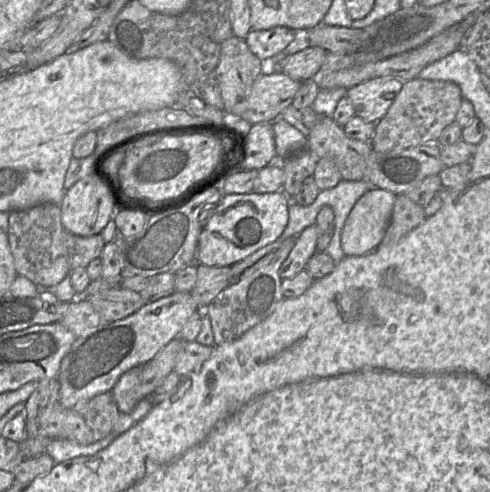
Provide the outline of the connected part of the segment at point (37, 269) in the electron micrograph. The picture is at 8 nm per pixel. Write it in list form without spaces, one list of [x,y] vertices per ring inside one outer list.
[[[54,203],[10,212],[7,236],[17,274],[42,288],[53,287],[69,275],[71,270],[63,244],[63,231],[60,206]]]

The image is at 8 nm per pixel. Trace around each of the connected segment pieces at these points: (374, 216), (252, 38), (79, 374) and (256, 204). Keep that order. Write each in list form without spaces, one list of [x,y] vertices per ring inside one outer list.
[[[374,189],[358,199],[341,232],[345,256],[362,256],[379,246],[390,223],[396,196],[387,190]]]
[[[276,26],[268,30],[250,30],[245,42],[250,51],[264,62],[273,61],[284,49],[297,43],[299,38],[299,32]]]
[[[175,292],[145,304],[122,320],[101,325],[84,336],[76,337],[61,361],[56,378],[60,385],[61,405],[74,409],[99,394],[112,391],[122,374],[152,360],[162,348],[180,335],[189,318],[197,312],[200,309],[191,292]]]
[[[284,190],[263,194],[224,195],[200,232],[196,261],[206,266],[232,266],[276,241],[288,224],[288,197]]]

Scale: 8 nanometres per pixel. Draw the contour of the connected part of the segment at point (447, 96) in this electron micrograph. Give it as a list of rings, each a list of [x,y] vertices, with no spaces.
[[[415,78],[403,83],[387,113],[377,123],[370,140],[376,153],[388,153],[424,144],[436,144],[444,129],[455,122],[462,102],[460,87],[451,81]]]

